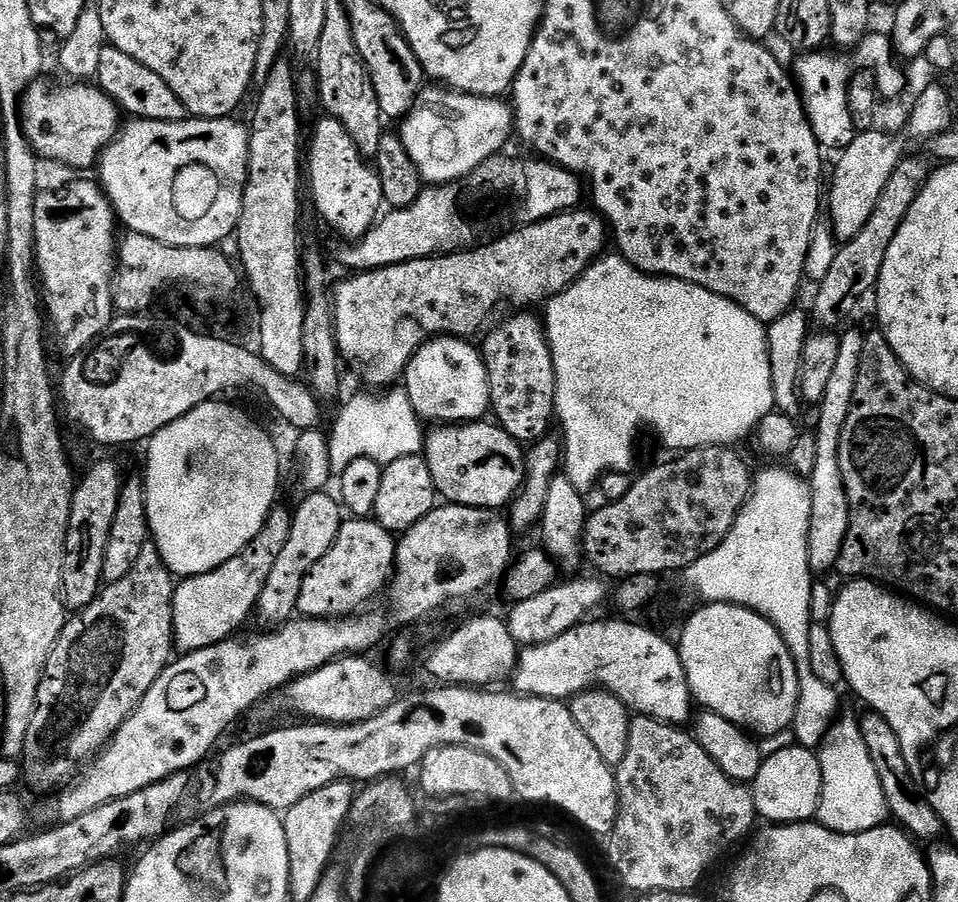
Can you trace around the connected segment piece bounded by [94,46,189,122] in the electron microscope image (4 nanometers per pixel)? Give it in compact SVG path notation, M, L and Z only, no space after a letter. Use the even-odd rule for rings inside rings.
M104 47L94 80L100 91L105 92L116 103L117 108L127 113L129 117L138 120L174 122L183 120L189 115L178 94L174 94L174 90L170 90L170 86L166 86L166 82L162 82L162 78L158 78L154 70L142 66L138 58L130 58L130 54L122 54L122 50L117 48Z

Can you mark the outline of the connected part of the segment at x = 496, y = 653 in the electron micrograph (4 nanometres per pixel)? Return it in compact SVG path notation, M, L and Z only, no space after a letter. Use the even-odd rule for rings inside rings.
M476 616L460 624L445 640L440 640L428 656L428 672L444 686L492 686L495 680L511 677L518 645L508 633L508 625L496 616Z

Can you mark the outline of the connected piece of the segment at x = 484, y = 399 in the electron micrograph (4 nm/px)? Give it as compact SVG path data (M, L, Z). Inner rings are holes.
M437 336L429 338L416 349L410 358L402 377L402 389L409 396L410 402L421 421L433 420L436 426L455 426L469 422L480 422L490 412L490 386L484 358L475 343L459 336Z

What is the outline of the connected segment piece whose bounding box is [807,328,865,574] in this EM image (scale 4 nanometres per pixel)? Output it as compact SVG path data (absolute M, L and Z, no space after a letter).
M852 328L848 333L840 336L838 358L834 371L826 385L826 394L822 394L818 405L820 417L816 420L814 433L817 440L817 457L814 472L807 479L810 490L810 530L808 531L808 565L814 574L832 572L842 552L842 542L846 542L846 530L850 530L850 498L846 498L846 482L842 482L842 466L838 458L838 450L842 442L842 426L846 426L846 418L850 418L850 410L854 402L854 386L858 382L858 366L862 366L862 350L864 349L863 331Z

